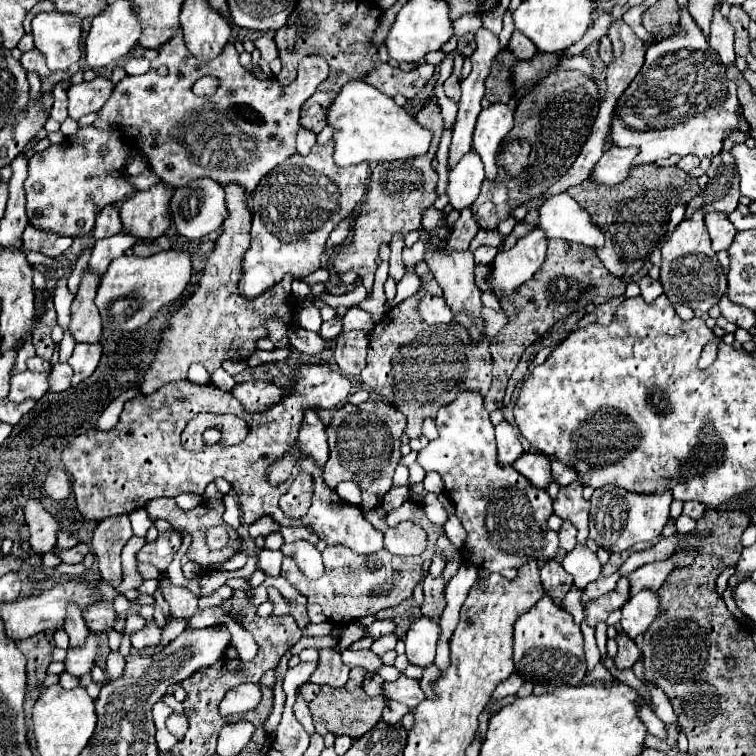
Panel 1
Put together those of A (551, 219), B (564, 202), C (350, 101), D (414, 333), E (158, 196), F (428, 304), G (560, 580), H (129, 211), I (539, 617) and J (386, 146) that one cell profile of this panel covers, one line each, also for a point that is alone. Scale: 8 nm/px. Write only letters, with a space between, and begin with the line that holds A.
A B
C J
D
E H
F
G
I

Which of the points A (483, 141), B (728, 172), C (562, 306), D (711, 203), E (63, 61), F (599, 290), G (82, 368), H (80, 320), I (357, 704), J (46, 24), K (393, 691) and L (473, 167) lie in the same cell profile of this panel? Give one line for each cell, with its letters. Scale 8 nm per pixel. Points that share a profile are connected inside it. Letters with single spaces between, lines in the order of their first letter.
A
B D
C F
E J
G
H
I
K
L

